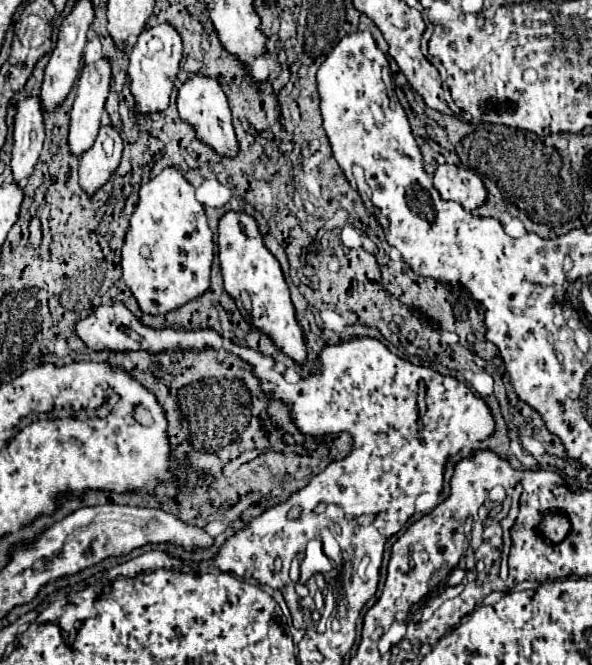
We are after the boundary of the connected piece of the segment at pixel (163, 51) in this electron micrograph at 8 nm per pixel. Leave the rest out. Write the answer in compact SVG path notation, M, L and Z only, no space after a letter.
M161 23L157 27L147 27L139 35L137 45L129 53L131 93L135 97L139 113L149 115L149 113L167 109L181 57L183 57L183 43L181 43L181 35L179 35L177 27L173 27L173 23Z

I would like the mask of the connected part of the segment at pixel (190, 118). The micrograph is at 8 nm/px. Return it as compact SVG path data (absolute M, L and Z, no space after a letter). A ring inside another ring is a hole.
M193 75L189 77L177 91L177 109L183 121L195 127L197 137L213 147L217 153L233 157L237 153L237 139L231 125L231 111L227 105L227 97L221 91L221 83L217 79L209 79L207 75Z

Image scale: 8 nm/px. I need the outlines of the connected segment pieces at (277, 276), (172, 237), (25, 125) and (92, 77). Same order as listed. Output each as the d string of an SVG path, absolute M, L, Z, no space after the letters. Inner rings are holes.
M227 211L219 219L217 243L219 243L219 261L221 261L225 291L237 301L245 319L251 321L259 331L269 335L271 341L275 345L279 345L281 351L285 355L289 355L295 363L303 363L305 361L303 331L295 321L293 303L289 299L289 287L285 283L279 261L269 253L269 249L263 243L263 235L259 233L257 219L251 217L249 213ZM241 291L247 291L251 295L251 309L247 313L237 299L237 293L241 293Z
M165 167L157 177L149 179L139 189L139 203L131 215L125 245L121 249L123 279L137 299L141 311L159 315L173 311L187 301L203 295L209 289L209 271L213 263L213 233L207 225L205 209L195 199L193 185L183 177L177 167Z
M29 95L17 103L11 169L13 179L19 183L31 175L39 159L45 137L43 115L45 113L41 107L41 95Z
M101 57L99 61L83 67L81 77L79 77L77 97L75 97L75 103L71 109L71 127L69 127L69 147L79 157L95 141L95 135L97 135L103 111L105 111L105 99L109 95L109 85L111 85L111 61L107 57Z

